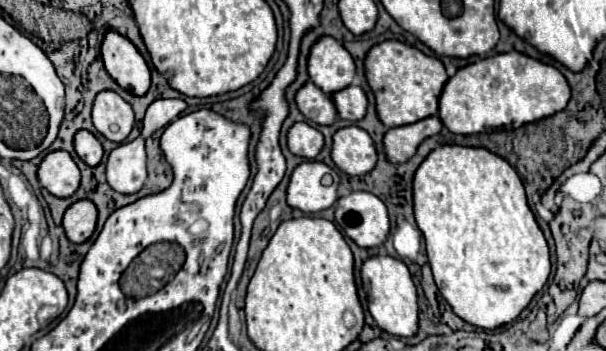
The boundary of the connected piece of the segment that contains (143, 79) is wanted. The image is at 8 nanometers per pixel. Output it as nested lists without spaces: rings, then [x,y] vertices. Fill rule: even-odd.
[[[107,32],[103,40],[103,62],[109,76],[133,96],[145,96],[151,86],[151,72],[139,50],[117,32]]]

